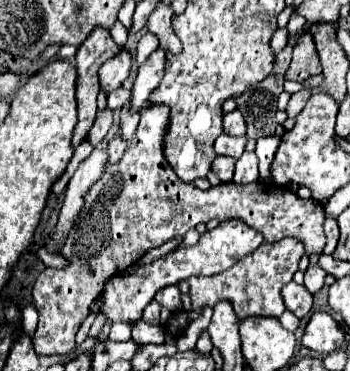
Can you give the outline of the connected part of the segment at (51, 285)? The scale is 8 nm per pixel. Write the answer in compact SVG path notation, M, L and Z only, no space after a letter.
M148 104L140 110L140 124L134 134L134 138L128 142L128 150L124 158L118 164L106 166L106 174L88 190L86 194L86 206L82 208L82 214L78 216L78 222L74 230L70 232L70 238L66 238L66 246L62 248L62 256L70 262L68 270L56 270L56 268L44 268L34 282L32 288L32 304L36 306L40 320L36 334L32 338L34 350L38 354L66 354L74 348L74 336L88 316L90 304L100 296L104 290L102 282L128 270L138 258L148 252L150 248L156 248L176 236L184 236L188 230L196 228L200 222L208 222L212 218L218 220L242 220L256 232L264 236L264 242L278 242L286 236L294 236L304 244L304 254L322 254L324 246L324 208L320 202L304 200L290 188L282 188L276 184L220 184L210 190L198 190L194 184L182 182L176 172L170 168L166 156L164 156L164 138L168 134L170 126L170 108L166 104Z

